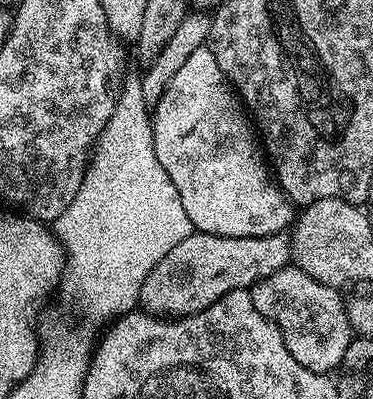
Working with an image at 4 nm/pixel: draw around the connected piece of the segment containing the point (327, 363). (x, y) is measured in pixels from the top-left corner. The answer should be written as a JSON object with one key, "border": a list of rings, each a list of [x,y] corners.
{"border":[[[288,267],[273,271],[268,277],[260,277],[249,292],[253,307],[278,327],[285,339],[285,347],[289,347],[289,355],[293,355],[301,367],[309,367],[314,373],[330,374],[342,366],[353,330],[340,290],[317,283],[317,279],[305,275],[305,271]]]}

